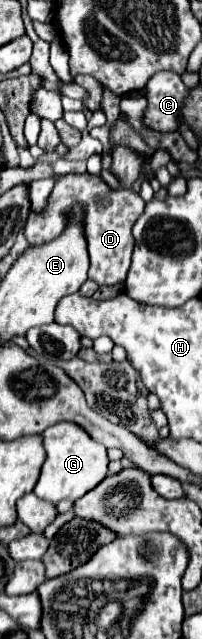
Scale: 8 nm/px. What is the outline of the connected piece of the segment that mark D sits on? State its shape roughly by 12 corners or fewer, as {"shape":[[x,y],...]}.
{"shape":[[62,175],[24,237],[44,245],[84,207],[90,279],[126,279],[144,199],[98,175]]}

